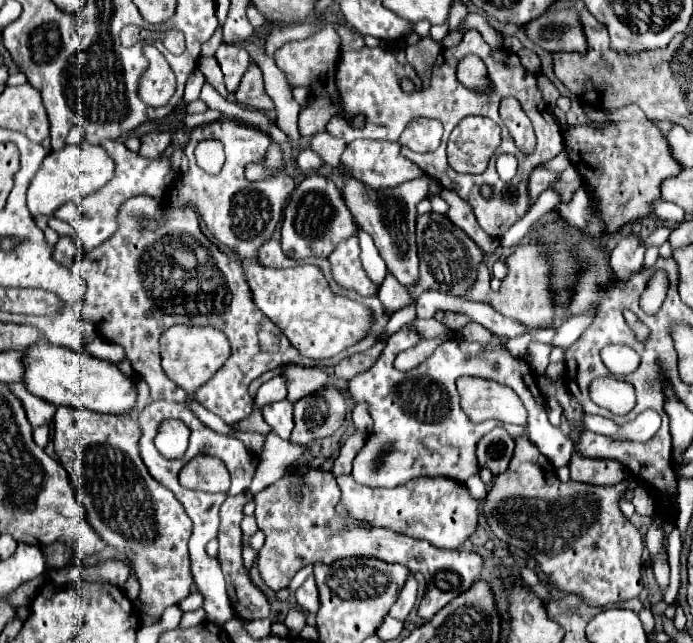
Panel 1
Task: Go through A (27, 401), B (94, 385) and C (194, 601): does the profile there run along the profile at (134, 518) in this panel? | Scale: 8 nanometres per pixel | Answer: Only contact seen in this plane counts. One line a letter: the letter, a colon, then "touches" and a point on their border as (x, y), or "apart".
A: touches (53, 416)
B: touches (95, 411)
C: touches (186, 597)

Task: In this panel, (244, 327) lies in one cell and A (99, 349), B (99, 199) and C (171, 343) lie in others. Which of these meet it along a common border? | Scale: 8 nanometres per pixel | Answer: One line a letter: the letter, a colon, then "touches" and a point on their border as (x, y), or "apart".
A: touches (114, 344)
B: touches (123, 202)
C: touches (211, 376)

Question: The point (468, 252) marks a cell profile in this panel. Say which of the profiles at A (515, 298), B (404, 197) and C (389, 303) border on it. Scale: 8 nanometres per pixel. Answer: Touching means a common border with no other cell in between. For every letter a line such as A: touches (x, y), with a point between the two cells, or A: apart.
A: touches (474, 279)
B: touches (416, 253)
C: touches (409, 294)

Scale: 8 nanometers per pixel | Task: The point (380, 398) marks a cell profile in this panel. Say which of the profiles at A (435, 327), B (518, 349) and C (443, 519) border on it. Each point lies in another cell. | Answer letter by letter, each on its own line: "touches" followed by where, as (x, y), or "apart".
A: touches (418, 330)
B: touches (510, 353)
C: touches (405, 482)

